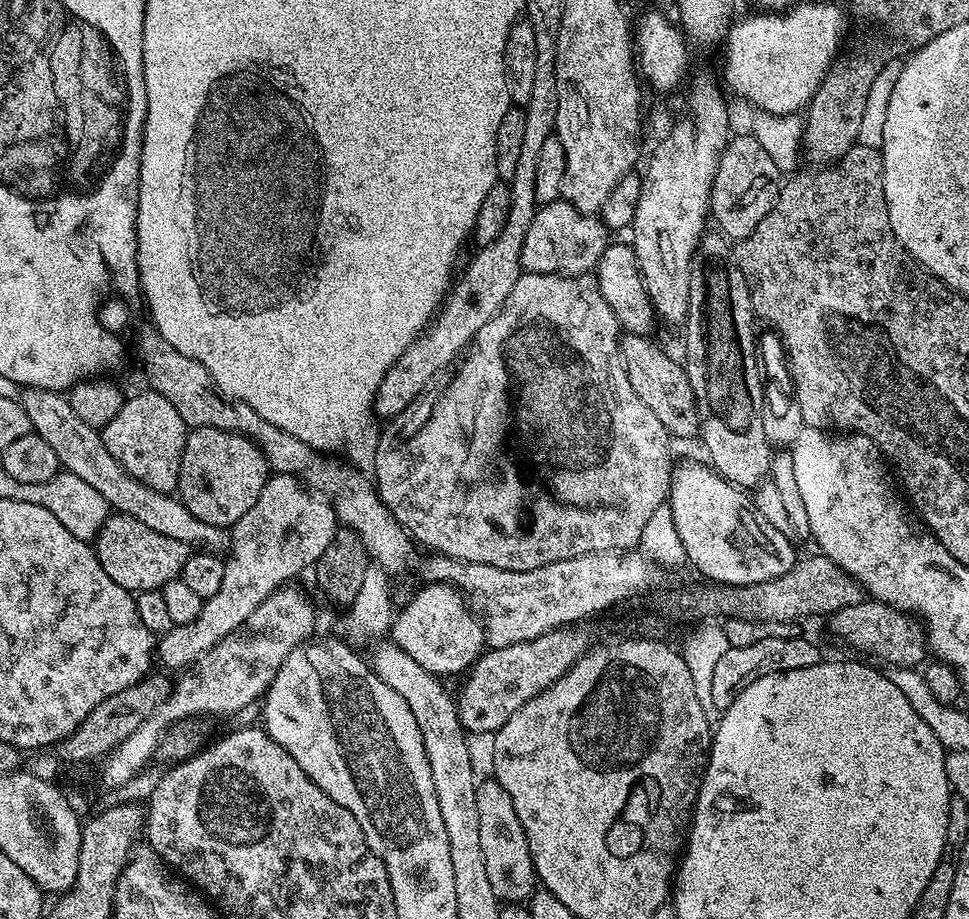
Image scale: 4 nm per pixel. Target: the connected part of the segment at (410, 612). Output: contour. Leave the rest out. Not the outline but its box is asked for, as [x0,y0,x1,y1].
[390,583,486,678]

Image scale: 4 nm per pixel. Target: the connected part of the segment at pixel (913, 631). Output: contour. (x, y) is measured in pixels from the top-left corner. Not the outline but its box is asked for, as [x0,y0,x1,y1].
[827,598,926,668]

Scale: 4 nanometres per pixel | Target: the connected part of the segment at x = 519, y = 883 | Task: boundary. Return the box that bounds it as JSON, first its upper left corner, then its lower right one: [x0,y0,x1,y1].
[476,778,537,902]

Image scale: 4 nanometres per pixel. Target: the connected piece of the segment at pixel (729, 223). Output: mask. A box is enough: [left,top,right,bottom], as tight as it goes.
[708,135,782,242]

